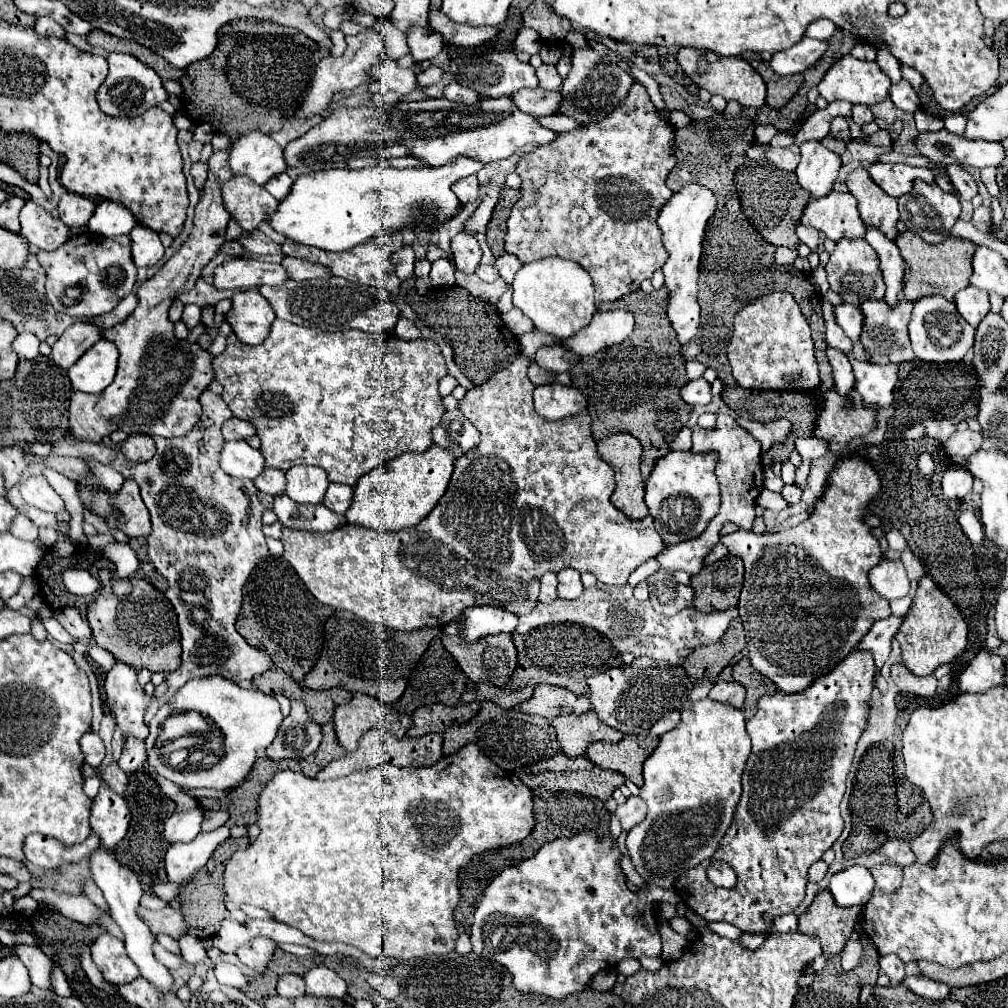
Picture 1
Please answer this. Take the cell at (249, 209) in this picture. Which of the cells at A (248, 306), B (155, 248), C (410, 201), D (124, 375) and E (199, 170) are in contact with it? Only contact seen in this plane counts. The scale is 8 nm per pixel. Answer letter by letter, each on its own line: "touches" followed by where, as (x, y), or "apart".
A: apart
B: apart
C: touches (272, 212)
D: touches (222, 197)
E: apart

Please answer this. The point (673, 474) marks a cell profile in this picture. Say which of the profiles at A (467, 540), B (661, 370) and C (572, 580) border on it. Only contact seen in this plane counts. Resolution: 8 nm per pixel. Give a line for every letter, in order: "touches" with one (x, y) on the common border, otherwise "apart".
A: touches (656, 529)
B: touches (654, 464)
C: apart

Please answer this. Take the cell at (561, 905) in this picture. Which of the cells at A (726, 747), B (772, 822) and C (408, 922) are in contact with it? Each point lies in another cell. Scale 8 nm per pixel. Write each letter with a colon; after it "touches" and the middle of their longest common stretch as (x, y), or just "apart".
A: touches (660, 886)
B: touches (678, 894)
C: touches (519, 861)

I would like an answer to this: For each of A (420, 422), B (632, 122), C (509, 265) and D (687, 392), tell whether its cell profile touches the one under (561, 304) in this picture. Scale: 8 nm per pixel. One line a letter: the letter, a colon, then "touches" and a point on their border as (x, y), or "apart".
A: apart
B: touches (570, 260)
C: touches (516, 273)
D: apart

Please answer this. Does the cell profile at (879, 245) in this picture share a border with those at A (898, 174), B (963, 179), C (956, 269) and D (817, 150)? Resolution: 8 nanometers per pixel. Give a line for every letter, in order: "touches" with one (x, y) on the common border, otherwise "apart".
A: apart
B: apart
C: touches (905, 266)
D: apart

